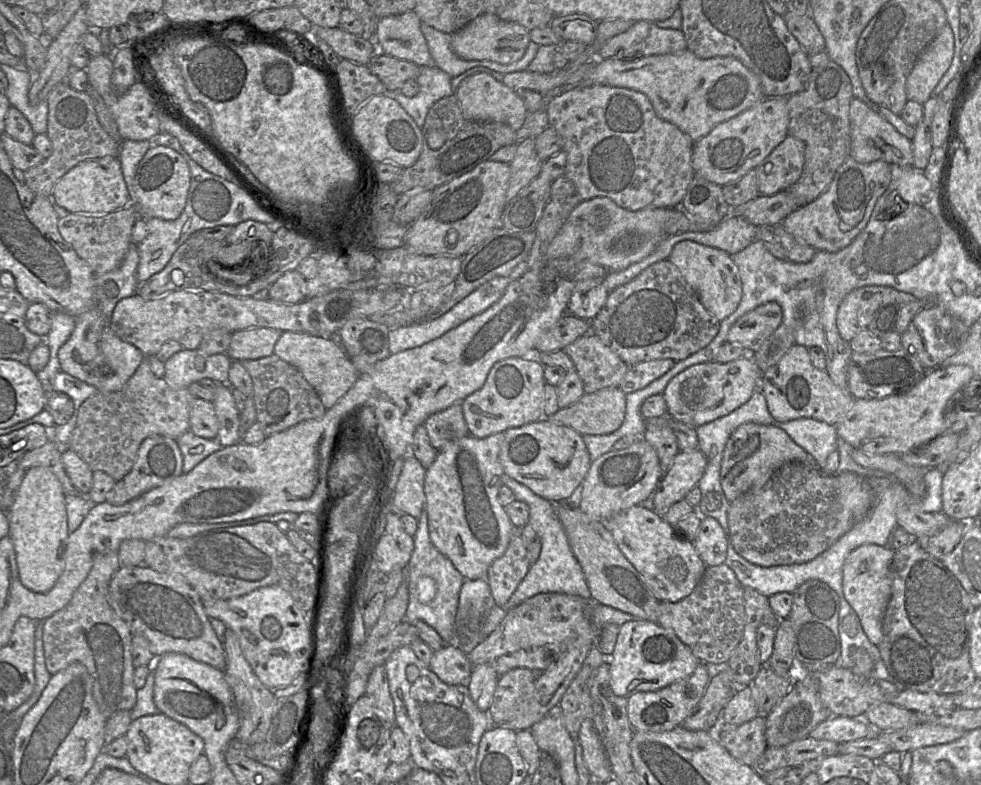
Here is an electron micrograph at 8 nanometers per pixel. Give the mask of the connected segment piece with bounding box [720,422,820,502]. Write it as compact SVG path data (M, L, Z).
M753 422L738 426L726 443L720 469L721 487L726 499L732 502L748 491L760 489L776 469L793 461L820 470L813 456L796 444L784 430Z

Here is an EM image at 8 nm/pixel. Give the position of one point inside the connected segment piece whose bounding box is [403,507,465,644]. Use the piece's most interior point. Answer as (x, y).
(434, 584)

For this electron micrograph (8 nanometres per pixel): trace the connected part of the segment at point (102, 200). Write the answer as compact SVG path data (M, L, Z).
M105 156L85 160L63 175L52 191L52 202L70 213L101 216L130 205L118 156Z

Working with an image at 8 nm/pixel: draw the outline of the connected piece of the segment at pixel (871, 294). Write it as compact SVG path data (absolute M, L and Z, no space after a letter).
M863 286L851 291L840 303L836 314L836 325L840 336L846 342L850 342L860 332L866 330L871 323L876 311L888 304L899 304L917 301L910 293L902 292L888 286Z

